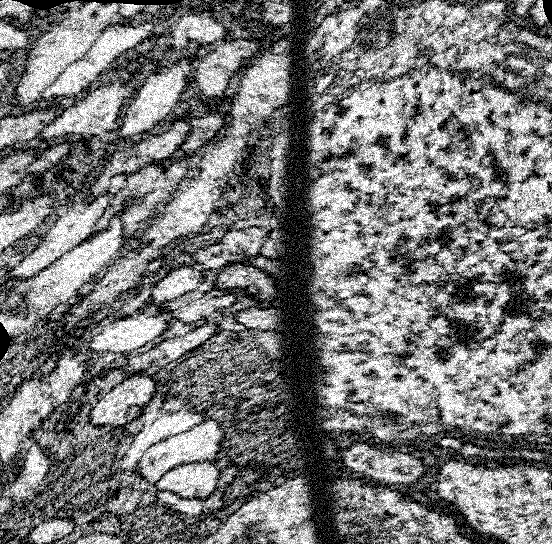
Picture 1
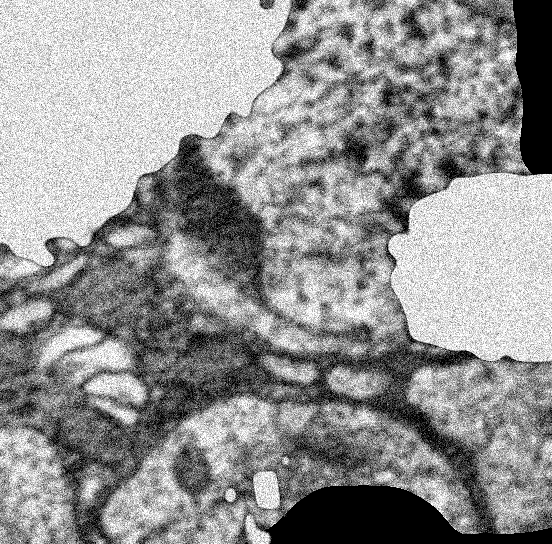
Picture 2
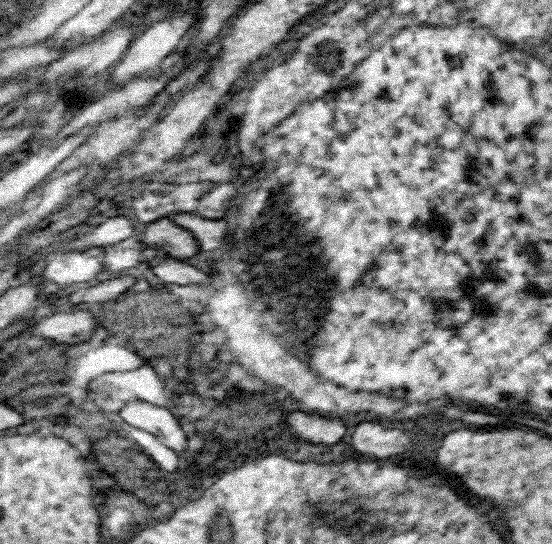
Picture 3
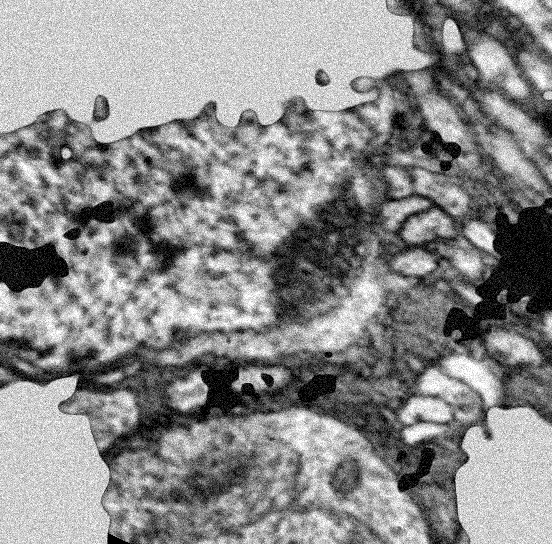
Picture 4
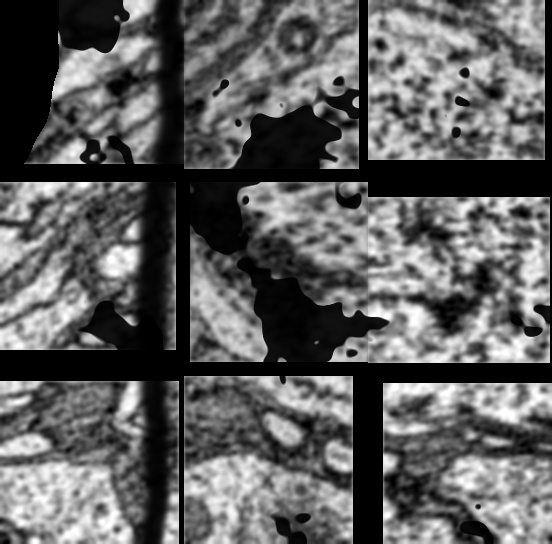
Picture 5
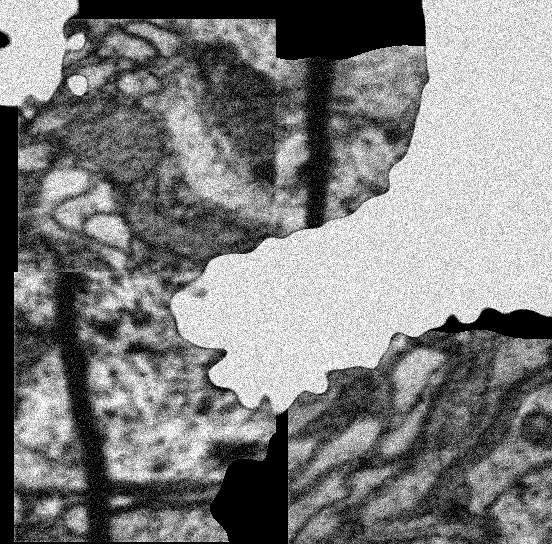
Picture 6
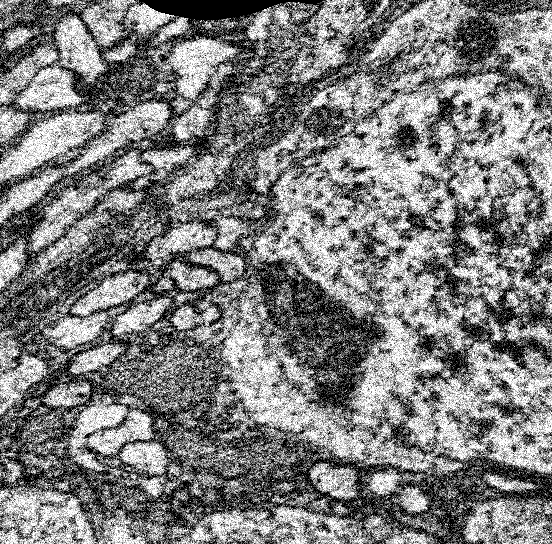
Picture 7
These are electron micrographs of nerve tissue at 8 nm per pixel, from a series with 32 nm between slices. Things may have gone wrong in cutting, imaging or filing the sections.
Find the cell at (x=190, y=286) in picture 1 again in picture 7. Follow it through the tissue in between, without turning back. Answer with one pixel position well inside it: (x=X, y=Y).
(x=123, y=287)

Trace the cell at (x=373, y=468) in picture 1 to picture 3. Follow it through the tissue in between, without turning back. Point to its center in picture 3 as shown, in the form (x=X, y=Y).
(x=369, y=439)

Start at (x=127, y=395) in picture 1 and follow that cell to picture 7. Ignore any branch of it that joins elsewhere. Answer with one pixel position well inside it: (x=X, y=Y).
(x=71, y=394)

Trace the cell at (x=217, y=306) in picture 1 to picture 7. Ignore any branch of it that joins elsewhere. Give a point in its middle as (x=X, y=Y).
(x=136, y=318)

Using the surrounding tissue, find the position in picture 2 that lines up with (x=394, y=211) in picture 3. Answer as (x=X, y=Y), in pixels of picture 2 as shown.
(x=306, y=152)

